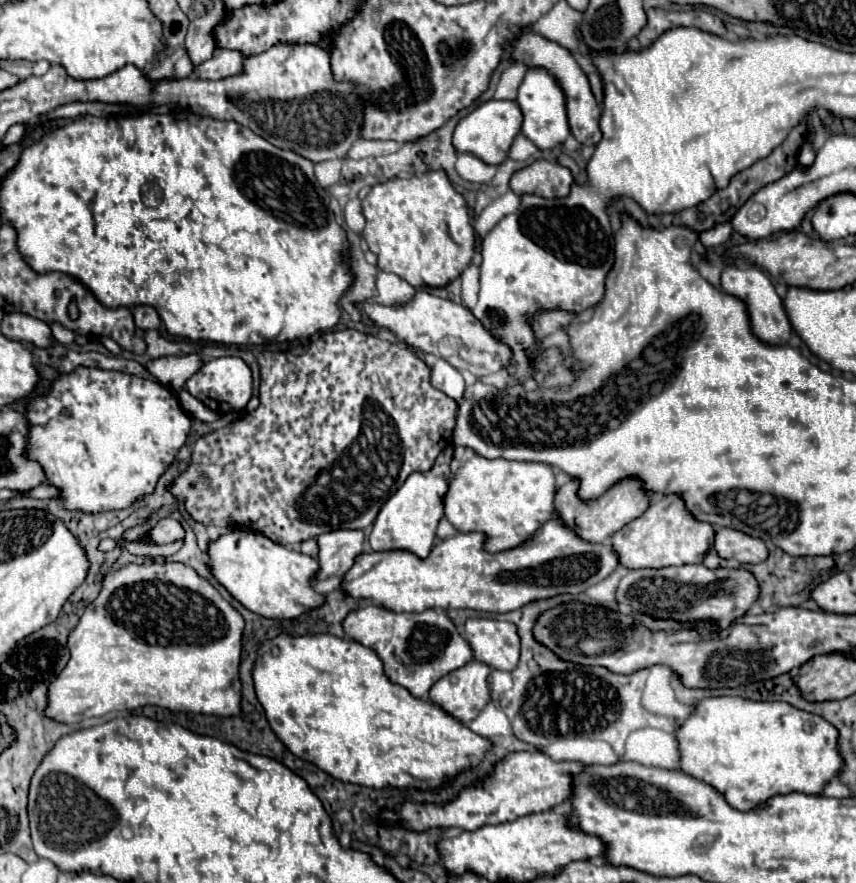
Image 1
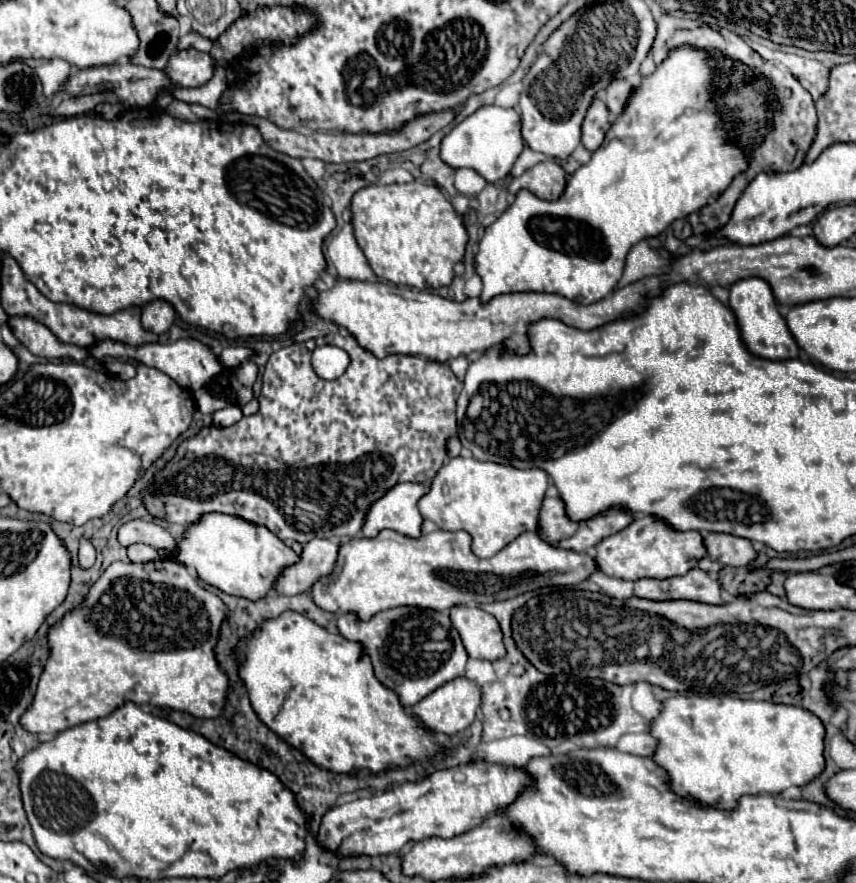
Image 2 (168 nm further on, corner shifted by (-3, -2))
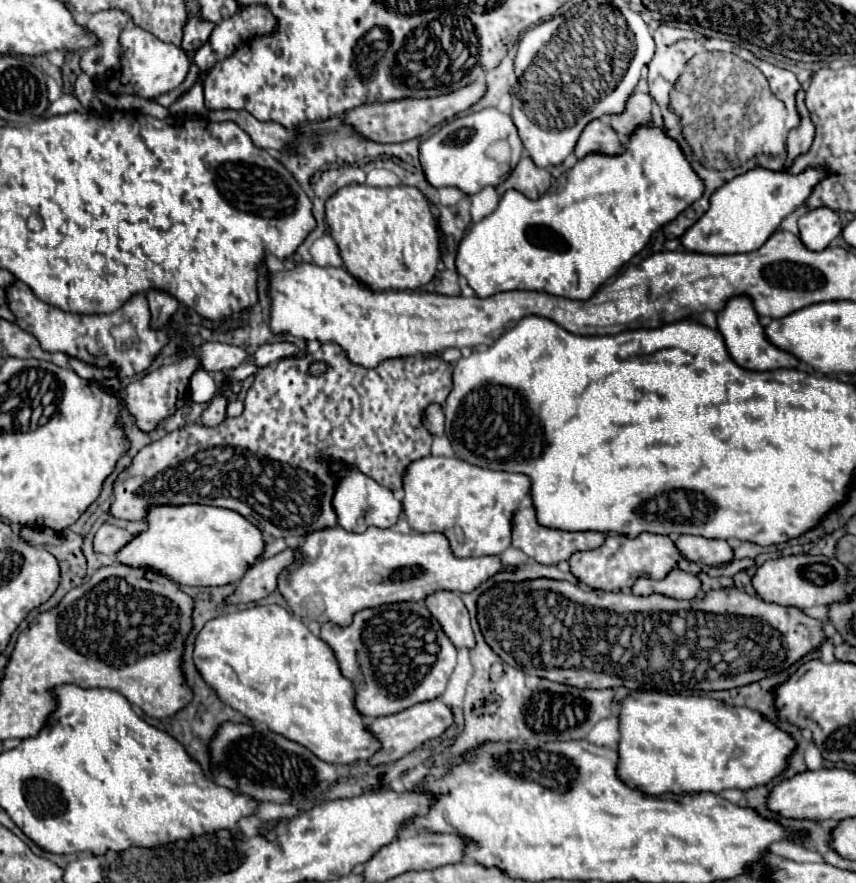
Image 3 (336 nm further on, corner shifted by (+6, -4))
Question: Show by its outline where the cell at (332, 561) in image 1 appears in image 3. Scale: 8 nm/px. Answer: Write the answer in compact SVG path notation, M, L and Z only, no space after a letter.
M287 547L279 555L251 565L247 573L241 577L241 581L237 583L237 589L229 597L225 597L223 605L233 607L237 603L253 603L273 593L277 589L279 573L291 563L291 559L293 559L293 551Z

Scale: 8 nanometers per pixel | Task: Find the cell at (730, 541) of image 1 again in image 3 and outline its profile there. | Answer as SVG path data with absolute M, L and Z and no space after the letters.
M679 535L675 539L675 547L679 549L681 557L687 561L695 561L699 565L725 565L733 559L733 549L727 541L721 539L705 539L695 535Z

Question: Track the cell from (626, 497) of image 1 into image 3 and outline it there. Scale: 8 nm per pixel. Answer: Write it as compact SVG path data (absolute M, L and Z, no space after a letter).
M533 507L517 511L513 515L513 519L511 519L511 525L513 525L513 547L521 549L525 555L529 555L531 559L535 559L541 565L557 565L559 561L569 559L573 553L587 551L587 549L597 549L605 541L603 533L593 533L593 531L587 531L587 533L567 533L567 531L557 531L557 529L541 527L537 523L537 519L535 519L535 509Z

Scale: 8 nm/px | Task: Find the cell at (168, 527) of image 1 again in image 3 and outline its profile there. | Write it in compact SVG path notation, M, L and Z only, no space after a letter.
M101 525L99 531L95 533L93 539L93 549L95 553L103 553L103 555L115 555L125 543L129 543L133 539L131 533L127 533L125 529L119 529L115 525Z

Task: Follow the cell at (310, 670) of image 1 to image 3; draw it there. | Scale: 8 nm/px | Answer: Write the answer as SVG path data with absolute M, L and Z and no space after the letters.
M281 605L231 609L207 621L195 639L193 661L225 705L305 745L327 763L355 763L381 749L381 743L365 729L353 705L353 687L341 675L329 645Z

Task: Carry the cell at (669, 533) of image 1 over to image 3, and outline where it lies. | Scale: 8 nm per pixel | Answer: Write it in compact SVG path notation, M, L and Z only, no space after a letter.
M641 533L635 539L627 539L623 535L607 535L605 543L599 549L573 553L569 559L569 567L571 573L579 579L579 583L585 583L587 587L601 591L615 591L631 587L639 577L663 579L671 569L677 567L679 559L681 555L667 535Z

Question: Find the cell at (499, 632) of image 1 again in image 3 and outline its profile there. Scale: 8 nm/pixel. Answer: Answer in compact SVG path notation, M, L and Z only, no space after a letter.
M431 593L425 597L425 607L433 613L433 617L441 623L445 635L451 639L455 647L471 649L475 645L475 637L469 623L469 613L459 597L459 593Z

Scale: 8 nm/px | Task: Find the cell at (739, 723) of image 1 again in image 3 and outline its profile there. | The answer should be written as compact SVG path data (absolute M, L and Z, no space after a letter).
M633 691L621 701L619 711L619 763L617 771L625 785L649 795L671 793L721 793L723 789L751 789L769 783L785 769L785 759L795 749L795 741L757 711L725 705L707 697L669 695L666 691Z

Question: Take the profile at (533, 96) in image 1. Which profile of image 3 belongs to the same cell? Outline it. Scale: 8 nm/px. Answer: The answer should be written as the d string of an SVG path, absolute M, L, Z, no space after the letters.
M585 1L563 15L557 15L549 21L543 21L541 25L531 27L517 47L515 69L523 69L523 73L519 77L511 117L535 165L561 165L573 153L575 143L589 121L621 113L621 109L625 109L625 101L629 101L629 93L633 93L635 85L641 79L643 67L647 67L647 63L653 59L653 53L655 43L641 15L623 15L613 5Z

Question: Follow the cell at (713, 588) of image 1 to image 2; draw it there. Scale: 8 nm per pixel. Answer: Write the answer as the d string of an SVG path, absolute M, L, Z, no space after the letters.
M690 569L684 577L670 579L638 579L634 581L634 597L670 601L686 599L710 605L722 605L722 585L702 569Z

